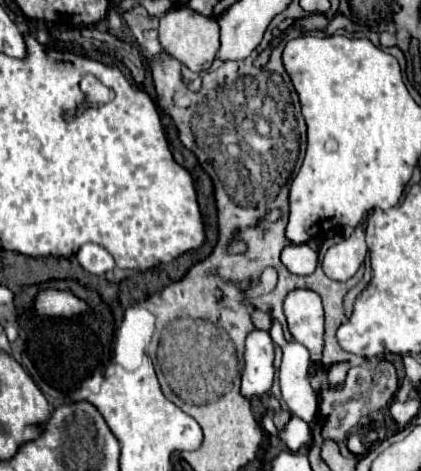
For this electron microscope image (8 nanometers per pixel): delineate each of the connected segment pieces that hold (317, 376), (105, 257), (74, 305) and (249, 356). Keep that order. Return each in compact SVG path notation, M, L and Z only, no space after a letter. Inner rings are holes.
M292 290L284 300L284 314L294 340L304 344L312 354L310 384L320 390L326 382L326 370L316 366L324 346L324 310L320 296L312 290Z
M84 244L76 254L80 266L90 274L106 274L114 268L114 258L98 244Z
M48 288L38 292L34 300L34 310L38 310L38 314L80 314L82 310L86 310L86 302L70 292Z
M254 330L246 338L240 394L246 400L270 392L274 380L274 342L268 332Z

